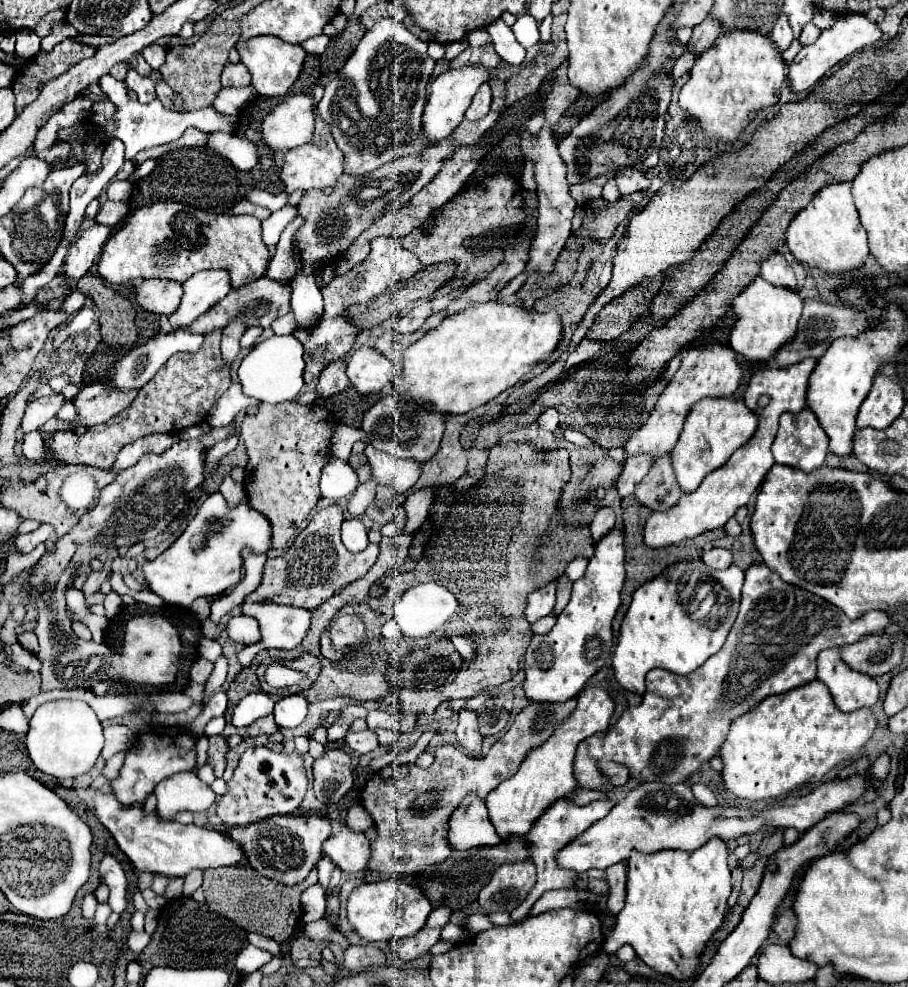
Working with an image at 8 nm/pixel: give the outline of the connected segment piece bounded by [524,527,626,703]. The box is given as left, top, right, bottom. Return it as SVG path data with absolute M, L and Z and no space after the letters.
M614 527L594 543L588 569L584 577L574 581L570 603L556 619L552 631L532 637L524 661L524 691L528 699L538 703L562 703L578 695L586 681L606 663L612 655L612 617L620 607L624 579L624 533Z

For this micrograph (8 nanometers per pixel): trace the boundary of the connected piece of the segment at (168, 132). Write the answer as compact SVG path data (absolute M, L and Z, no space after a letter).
M102 75L98 83L100 83L102 91L106 93L106 97L118 107L118 111L114 115L114 123L106 125L106 131L110 131L112 137L118 137L126 145L126 159L132 159L142 149L150 149L150 147L156 147L156 145L170 143L170 141L178 139L188 127L196 127L194 111L188 111L188 113L168 111L158 99L154 99L148 105L140 105L138 101L130 101L126 97L126 91L128 91L126 83L120 83L118 79L114 79L110 75Z

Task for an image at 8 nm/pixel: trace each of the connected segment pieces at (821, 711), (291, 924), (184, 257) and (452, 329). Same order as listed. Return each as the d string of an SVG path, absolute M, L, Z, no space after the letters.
M818 679L806 683L804 687L796 687L784 695L772 695L764 699L756 709L736 719L730 727L724 745L720 747L720 757L724 761L722 777L726 789L740 799L762 801L786 795L788 791L802 787L806 783L816 783L842 761L856 757L864 747L864 743L874 735L876 727L878 727L876 713L870 707L852 713L836 711L836 703L832 703L828 687L824 687L824 683L820 683Z
M244 865L244 867L216 867L212 871L204 871L202 889L210 909L230 919L244 931L260 933L276 941L288 941L294 937L302 919L300 895L308 885L314 885L316 881L318 881L318 871L314 869L302 883L286 887L256 873L250 865Z
M164 201L140 207L110 235L98 261L98 273L108 283L126 283L140 277L160 277L184 283L202 269L228 269L232 287L242 287L264 275L268 255L256 217L216 215L176 201Z
M482 301L472 303L468 309L444 317L436 329L426 331L418 341L414 341L404 353L402 375L394 381L396 391L432 411L448 413L468 413L494 397L498 397L508 387L514 387L530 369L540 361L546 361L562 339L562 319L558 311L536 313L522 305L512 305L504 301Z

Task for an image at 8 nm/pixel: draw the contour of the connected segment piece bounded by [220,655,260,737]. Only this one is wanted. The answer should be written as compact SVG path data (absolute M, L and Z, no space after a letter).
M260 655L252 661L250 667L242 667L242 671L234 677L234 681L230 683L230 689L226 691L228 693L228 709L226 709L226 729L222 731L220 737L228 737L228 735L234 735L234 733L240 733L242 729L234 727L232 725L232 713L234 713L234 707L238 705L238 701L252 693L252 691L260 691L260 683L258 683L258 677L256 677L256 667L260 665Z

